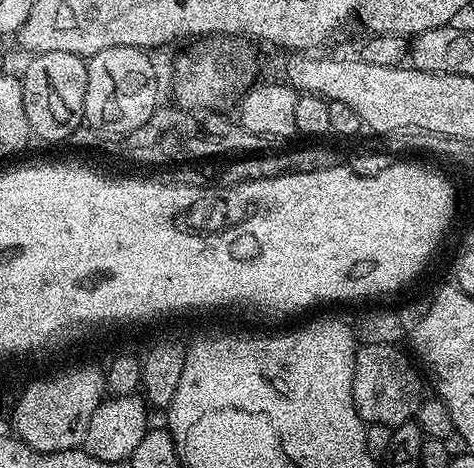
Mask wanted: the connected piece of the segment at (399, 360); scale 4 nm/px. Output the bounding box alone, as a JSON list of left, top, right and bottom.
[353,345,425,429]

